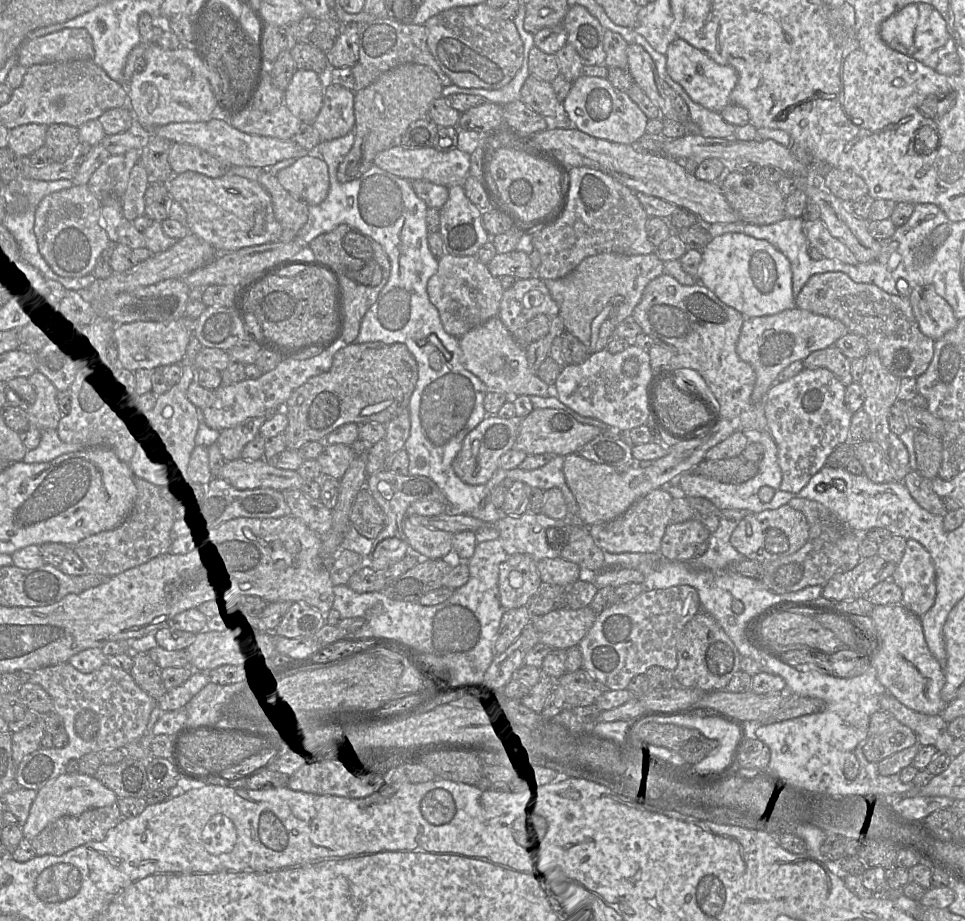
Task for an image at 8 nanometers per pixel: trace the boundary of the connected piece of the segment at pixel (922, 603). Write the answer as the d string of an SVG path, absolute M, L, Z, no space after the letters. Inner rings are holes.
M908 539L901 561L891 578L902 590L901 605L918 616L925 614L935 603L936 572L932 557L927 549L917 540Z

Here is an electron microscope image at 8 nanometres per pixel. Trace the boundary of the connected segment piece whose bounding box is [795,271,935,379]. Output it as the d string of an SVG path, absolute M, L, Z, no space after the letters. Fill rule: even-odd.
M825 272L809 278L795 300L796 307L814 314L841 321L848 332L863 336L868 351L876 353L884 367L897 378L918 377L923 374L933 357L935 341L924 335L913 314L909 297L886 293L874 284L856 283L843 272Z

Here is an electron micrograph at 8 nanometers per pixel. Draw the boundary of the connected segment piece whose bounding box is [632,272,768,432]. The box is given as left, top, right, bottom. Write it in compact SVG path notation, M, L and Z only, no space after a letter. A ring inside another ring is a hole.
M664 272L648 283L632 316L643 333L671 352L671 369L678 372L682 368L694 369L701 374L720 404L722 418L730 420L737 431L768 429L764 403L751 401L755 371L736 351L745 320L743 314L723 303L700 282L682 285Z

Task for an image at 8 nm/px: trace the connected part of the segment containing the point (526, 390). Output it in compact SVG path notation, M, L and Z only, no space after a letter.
M498 316L471 329L459 338L464 367L478 377L489 390L504 392L509 397L536 395L548 397L548 385L528 367L526 348L512 337Z

